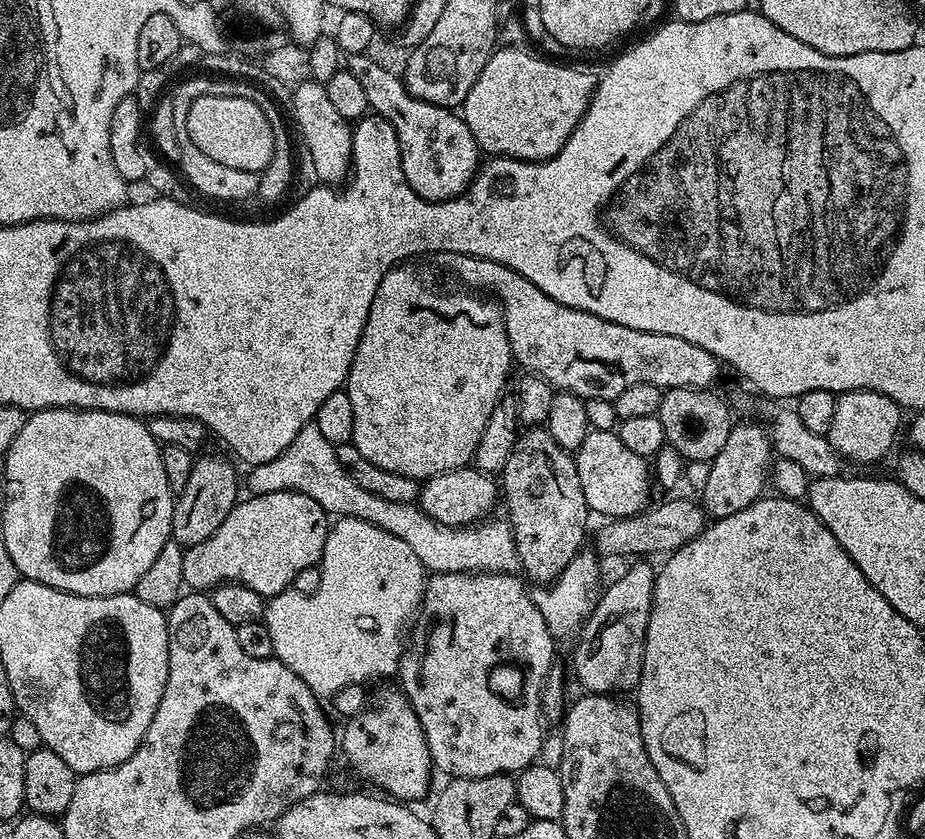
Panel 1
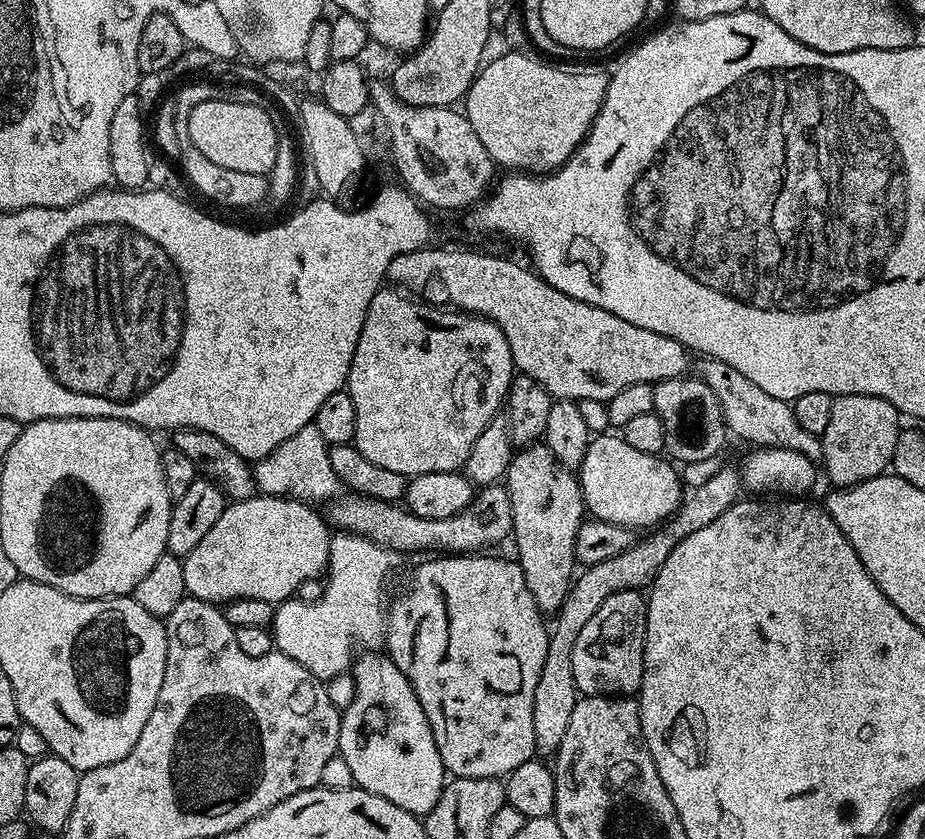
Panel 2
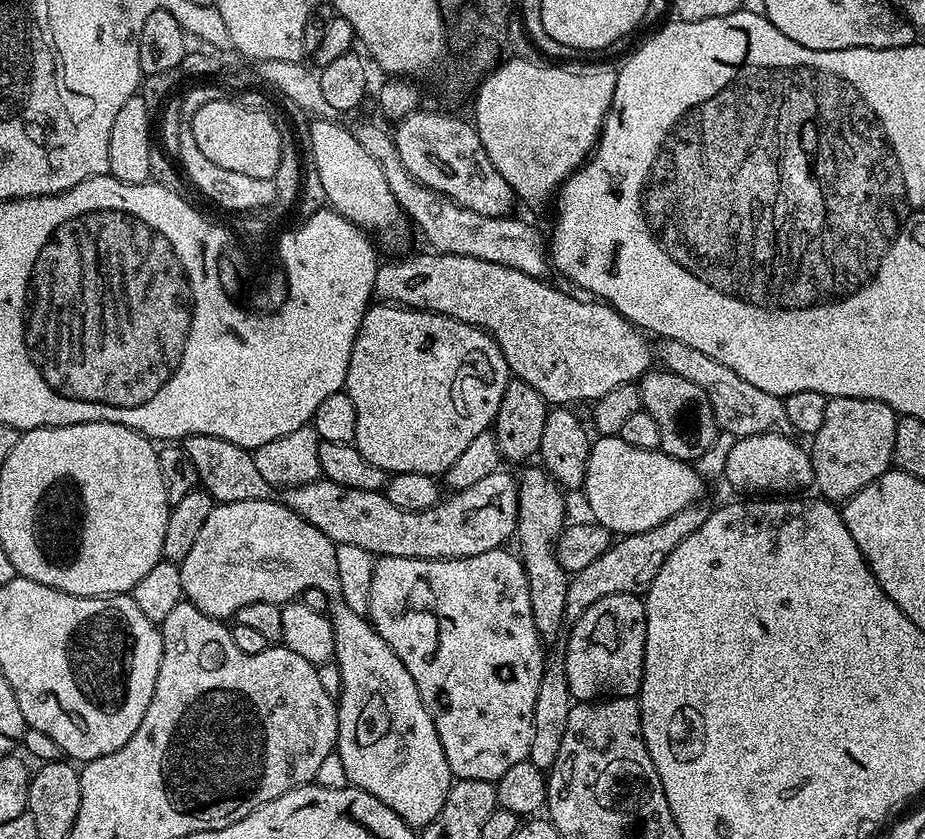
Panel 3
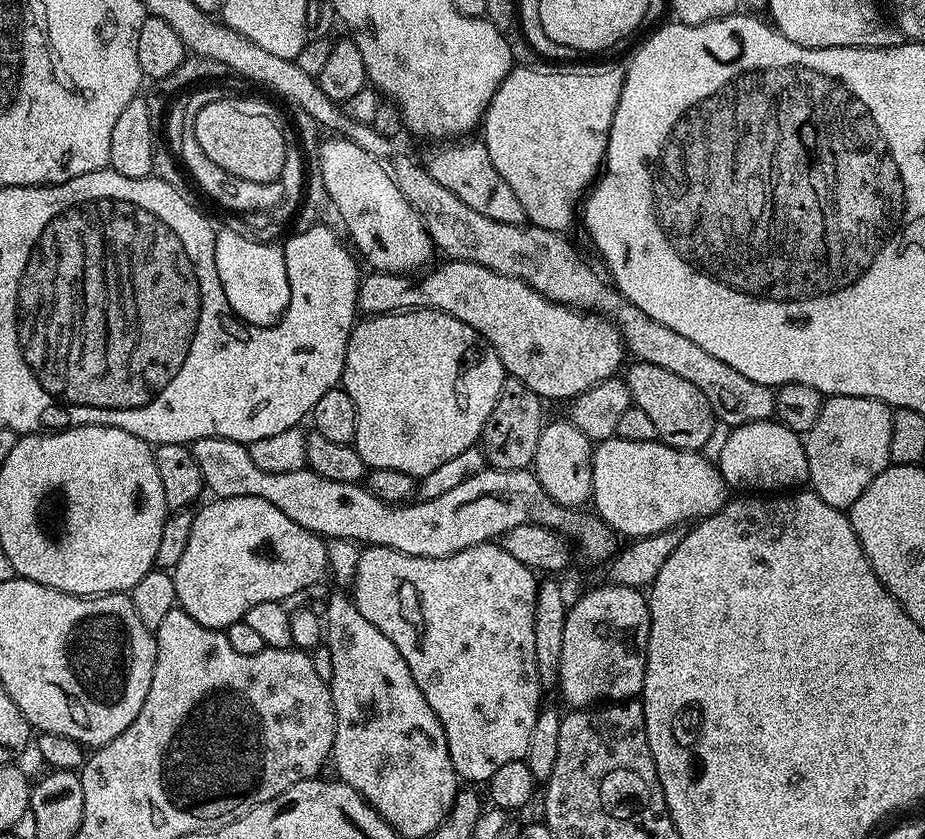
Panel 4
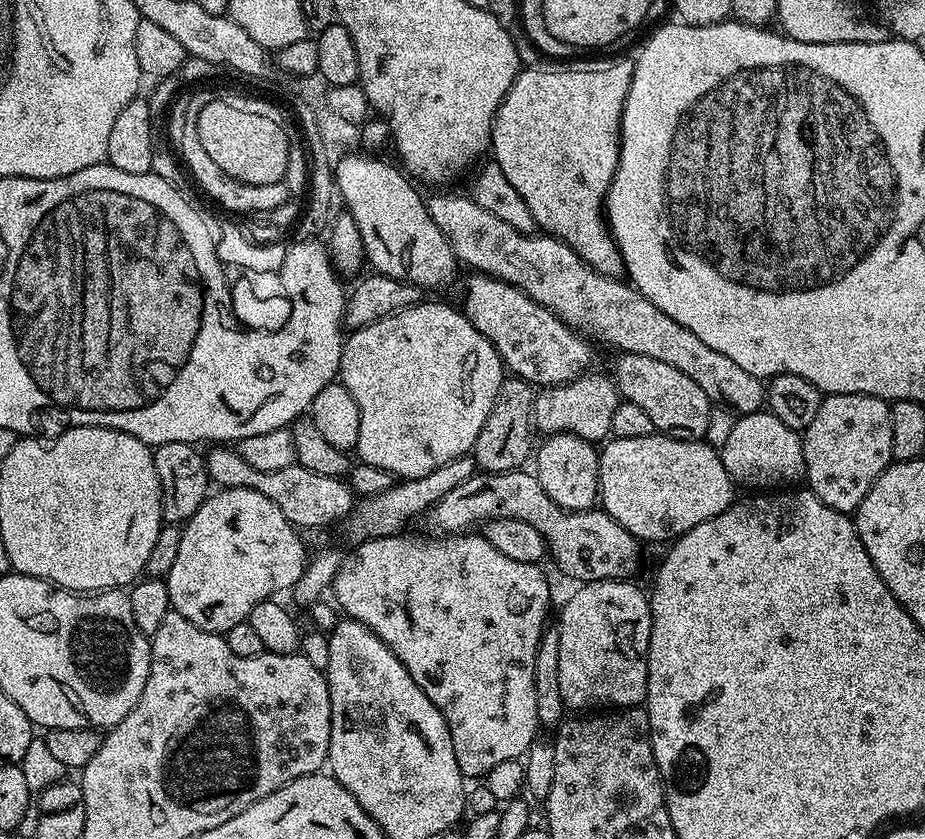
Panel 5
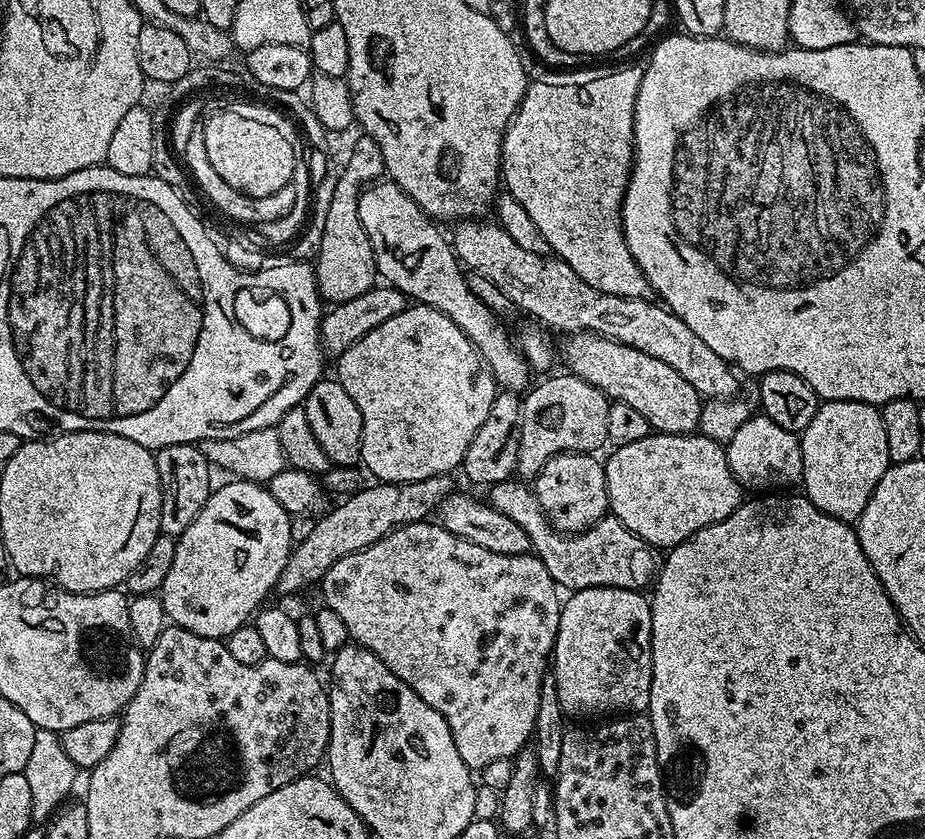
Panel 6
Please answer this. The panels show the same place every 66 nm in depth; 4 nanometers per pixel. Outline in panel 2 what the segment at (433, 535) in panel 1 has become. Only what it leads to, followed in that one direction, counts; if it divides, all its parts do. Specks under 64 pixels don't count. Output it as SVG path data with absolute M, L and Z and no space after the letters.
M315 423L302 426L298 434L290 434L268 456L255 461L254 475L257 489L265 496L287 496L305 502L327 502L341 491L342 485L338 474L330 466L330 454L326 450L322 433Z

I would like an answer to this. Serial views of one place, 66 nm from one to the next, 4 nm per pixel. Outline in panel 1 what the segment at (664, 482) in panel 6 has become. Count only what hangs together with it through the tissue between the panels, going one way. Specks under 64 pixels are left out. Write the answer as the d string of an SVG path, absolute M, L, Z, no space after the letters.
M589 431L582 446L574 453L576 469L578 470L578 482L582 482L582 494L586 494L586 502L593 513L600 518L619 518L621 516L637 516L649 507L648 491L654 488L650 479L650 464L645 457L634 454L627 446L622 446L619 435L615 431L594 432Z

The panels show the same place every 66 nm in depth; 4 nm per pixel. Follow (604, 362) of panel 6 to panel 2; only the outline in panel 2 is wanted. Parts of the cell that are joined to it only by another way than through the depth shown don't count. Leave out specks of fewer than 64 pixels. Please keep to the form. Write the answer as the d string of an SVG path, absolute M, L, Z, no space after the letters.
M685 374L669 380L659 380L652 389L654 411L662 418L662 426L666 430L664 447L667 455L673 461L685 460L688 464L700 464L719 454L724 436L726 437L726 429L722 406L718 406L714 390L710 390L704 380L691 380L690 377L691 375Z

